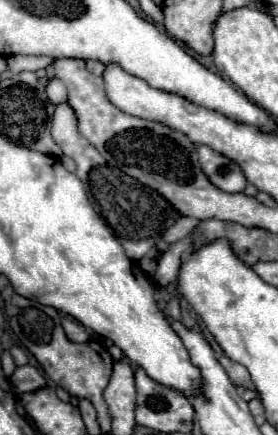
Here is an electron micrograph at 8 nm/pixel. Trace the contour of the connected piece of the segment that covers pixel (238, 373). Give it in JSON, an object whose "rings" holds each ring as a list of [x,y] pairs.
{"rings":[[[221,357],[221,359],[219,359],[219,363],[223,365],[223,369],[227,371],[229,379],[231,379],[235,385],[243,385],[243,387],[247,387],[247,389],[255,391],[253,383],[251,383],[251,377],[249,377],[249,371],[247,371],[243,365],[239,365],[239,363],[235,363],[235,361],[227,359],[227,357]]]}

